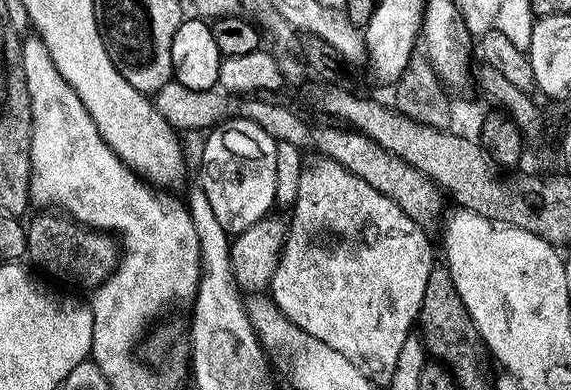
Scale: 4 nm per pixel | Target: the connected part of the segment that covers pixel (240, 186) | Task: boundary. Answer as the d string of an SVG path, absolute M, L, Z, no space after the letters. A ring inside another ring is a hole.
M243 119L225 121L207 134L200 153L198 184L210 201L214 216L229 235L246 231L276 205L274 199L274 155L276 140L258 123ZM209 136L209 137L208 137Z

